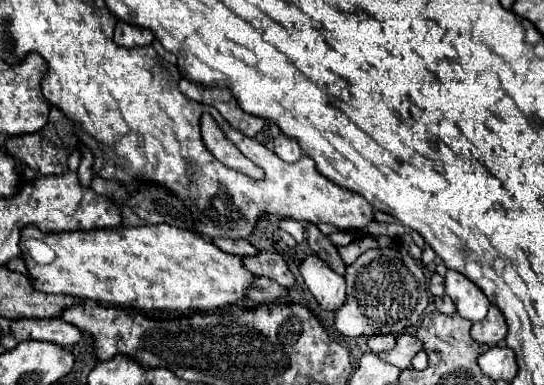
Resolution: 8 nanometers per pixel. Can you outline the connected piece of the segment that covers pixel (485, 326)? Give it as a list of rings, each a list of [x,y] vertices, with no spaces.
[[[490,306],[488,316],[472,326],[472,338],[480,344],[496,346],[506,336],[506,322],[496,306]]]

